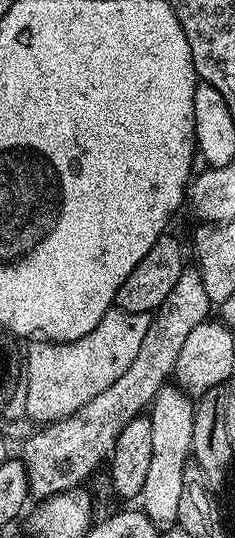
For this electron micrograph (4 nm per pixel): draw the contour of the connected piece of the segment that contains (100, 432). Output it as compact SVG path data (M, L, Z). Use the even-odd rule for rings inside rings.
M186 268L175 283L175 288L167 295L167 300L158 310L153 311L149 319L147 333L139 343L139 352L131 366L107 392L99 392L83 408L59 422L48 423L44 428L37 428L25 442L23 461L29 492L34 499L50 498L64 490L71 490L82 485L81 482L97 465L104 463L115 448L115 440L123 428L138 415L146 413L152 407L153 397L170 381L177 369L179 351L187 335L200 322L210 317L211 303L207 288L203 288L201 272L196 268Z

